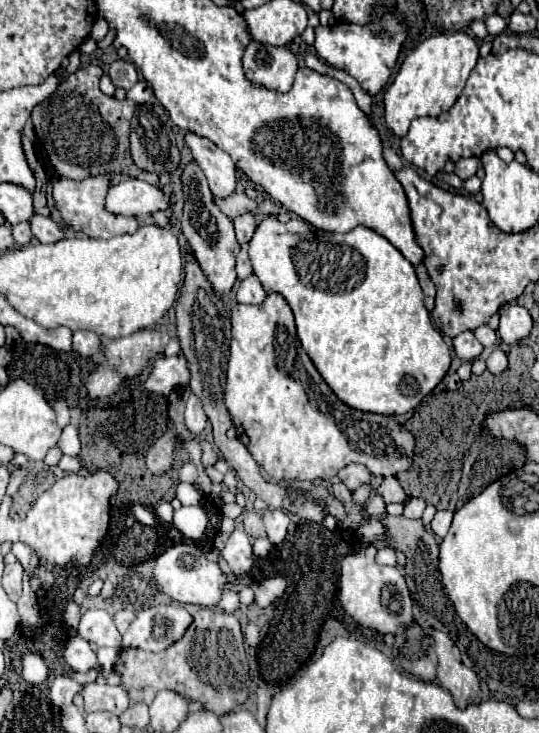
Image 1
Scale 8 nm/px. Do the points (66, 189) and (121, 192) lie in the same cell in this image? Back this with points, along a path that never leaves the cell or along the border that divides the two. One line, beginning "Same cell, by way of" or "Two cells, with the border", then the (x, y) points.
Two cells, with the border (117, 179), (113, 182), (107, 194), (106, 209), (113, 214), (135, 217)

